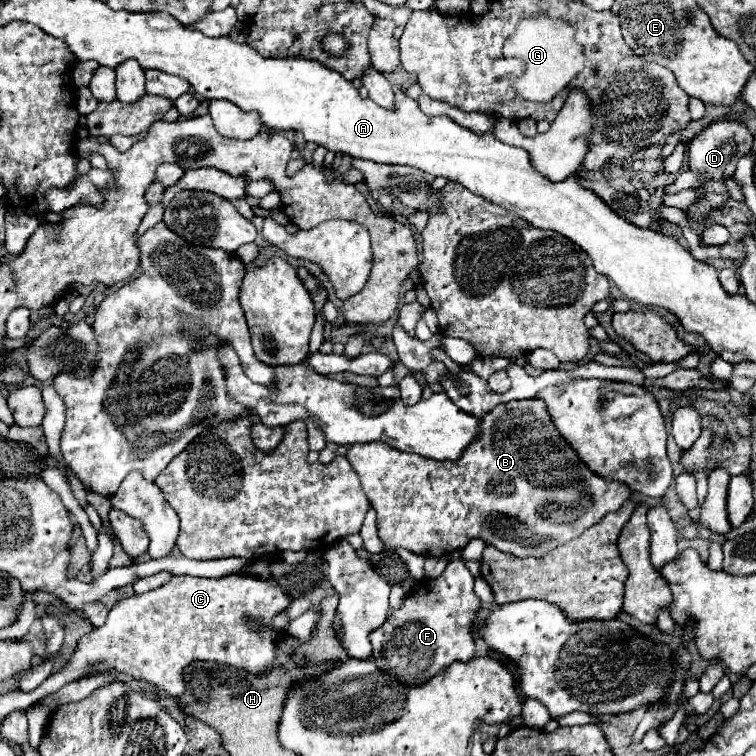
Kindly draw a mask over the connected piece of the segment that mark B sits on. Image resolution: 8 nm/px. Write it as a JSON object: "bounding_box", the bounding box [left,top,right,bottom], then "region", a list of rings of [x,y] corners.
{"bounding_box":[346,399,630,557],"region":[[[538,399],[510,401],[508,405],[498,405],[498,409],[492,409],[488,413],[488,417],[482,417],[482,437],[478,441],[474,441],[474,445],[470,445],[470,449],[466,449],[466,453],[458,461],[430,461],[428,457],[418,457],[414,453],[402,453],[402,451],[390,449],[390,445],[382,445],[382,443],[352,445],[346,459],[350,461],[352,469],[358,473],[364,493],[378,513],[378,535],[384,541],[386,549],[390,551],[390,549],[396,549],[396,547],[404,547],[404,549],[408,549],[412,553],[418,553],[418,555],[424,555],[424,557],[444,557],[452,551],[460,551],[474,537],[486,541],[488,545],[504,549],[506,553],[512,553],[516,557],[542,557],[542,555],[550,553],[554,547],[558,547],[562,543],[568,543],[568,541],[576,539],[578,535],[582,535],[588,527],[598,523],[606,513],[618,511],[622,507],[622,503],[630,497],[630,489],[628,489],[626,483],[606,481],[606,479],[594,475],[578,459],[574,449],[570,449],[570,445],[566,445],[566,441],[562,441],[562,435],[558,433],[558,429],[554,429],[554,423],[550,421],[550,417],[546,413],[546,407]]]}

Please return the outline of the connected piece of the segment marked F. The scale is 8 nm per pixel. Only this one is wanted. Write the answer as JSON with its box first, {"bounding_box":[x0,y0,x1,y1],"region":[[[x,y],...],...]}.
{"bounding_box":[370,559,478,685],"region":[[[452,559],[440,577],[426,579],[382,627],[370,633],[374,663],[402,685],[422,685],[454,661],[470,661],[478,607],[472,573],[462,559]]]}

